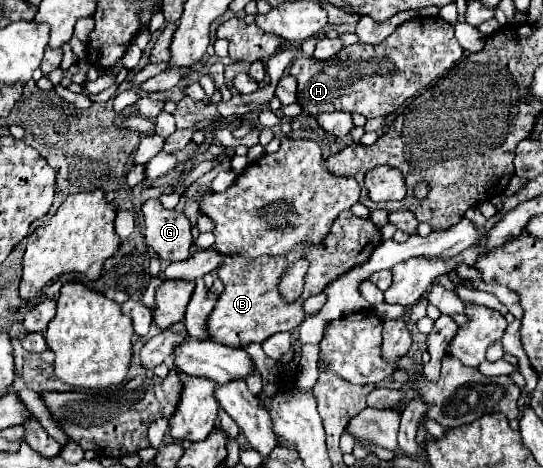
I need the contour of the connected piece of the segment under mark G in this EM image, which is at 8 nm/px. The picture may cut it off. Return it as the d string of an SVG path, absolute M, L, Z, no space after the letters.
M146 200L142 204L144 238L146 244L164 260L178 262L190 258L192 232L190 220L176 210L166 210L160 200Z

